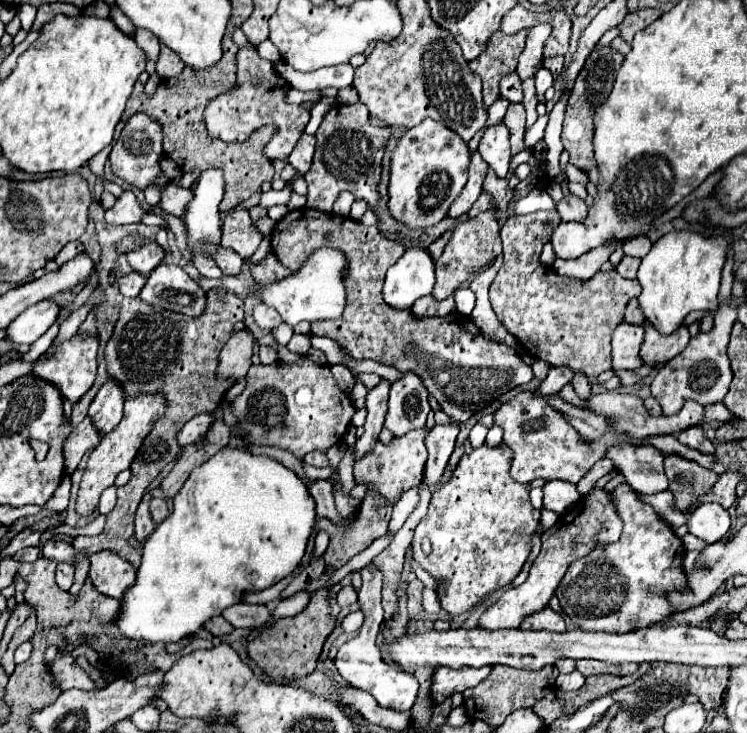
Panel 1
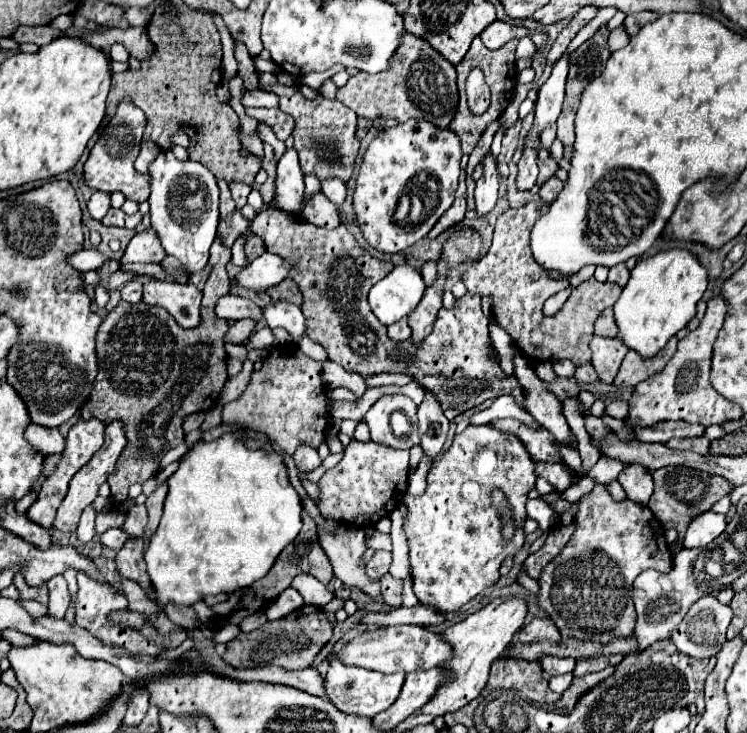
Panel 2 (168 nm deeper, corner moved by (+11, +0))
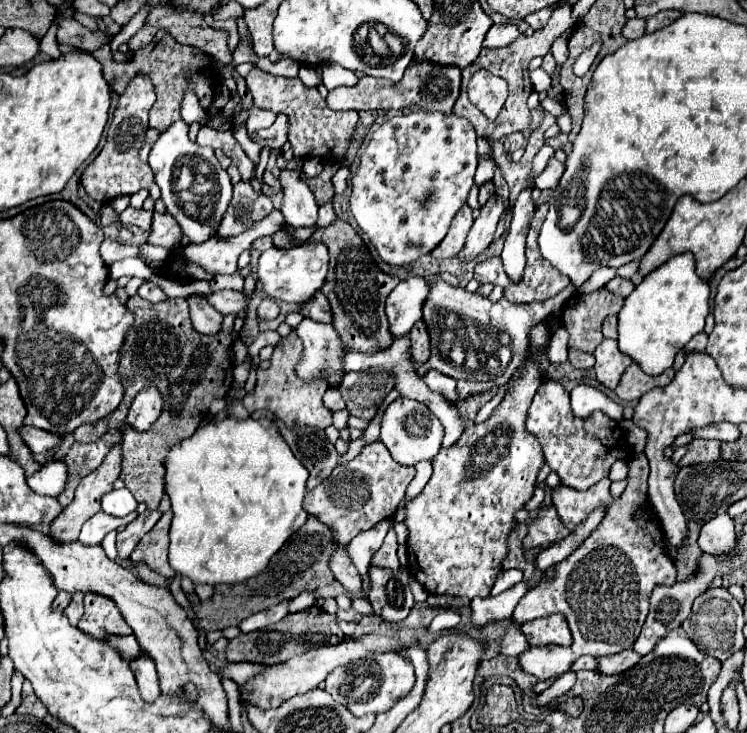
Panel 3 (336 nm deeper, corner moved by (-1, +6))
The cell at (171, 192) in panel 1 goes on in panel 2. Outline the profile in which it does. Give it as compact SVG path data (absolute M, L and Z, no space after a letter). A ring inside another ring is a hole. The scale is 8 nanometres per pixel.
M130 97L120 101L114 117L110 119L106 129L98 137L96 145L90 151L88 161L84 163L84 183L90 189L106 191L106 193L120 191L120 193L124 193L126 199L132 199L136 203L142 203L148 199L148 175L136 173L136 169L132 165L140 153L140 141L142 141L144 125L146 125L146 117L142 113L142 109L138 109L130 101Z

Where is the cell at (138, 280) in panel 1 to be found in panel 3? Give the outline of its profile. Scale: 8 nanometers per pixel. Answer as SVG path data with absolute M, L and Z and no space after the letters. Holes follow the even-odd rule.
M152 281L142 283L142 285L140 285L140 289L138 289L138 295L140 295L142 299L146 299L146 301L152 301L152 303L158 303L158 301L166 299L164 291L162 291L156 283L152 283Z

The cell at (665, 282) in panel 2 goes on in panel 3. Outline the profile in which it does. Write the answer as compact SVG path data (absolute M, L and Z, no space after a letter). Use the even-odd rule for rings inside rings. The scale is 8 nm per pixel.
M680 253L664 265L650 271L644 281L626 297L618 313L620 351L630 355L648 375L660 375L672 367L676 353L700 331L710 313L710 287L706 279L696 275L696 259L692 253Z

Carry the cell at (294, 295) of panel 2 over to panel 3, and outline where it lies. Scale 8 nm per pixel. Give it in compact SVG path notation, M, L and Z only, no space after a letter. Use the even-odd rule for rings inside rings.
M320 291L312 299L308 299L308 303L300 303L298 309L300 309L300 313L304 317L310 317L314 321L322 321L322 323L330 323L332 321L330 303L324 297L324 293L320 293Z

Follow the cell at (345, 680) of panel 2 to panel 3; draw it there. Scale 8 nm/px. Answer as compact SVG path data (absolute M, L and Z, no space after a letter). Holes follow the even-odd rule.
M382 655L372 661L364 661L358 665L336 667L326 677L326 691L334 697L336 703L342 703L350 709L354 717L364 717L366 713L382 713L388 711L398 699L406 697L414 687L414 667L402 655Z

